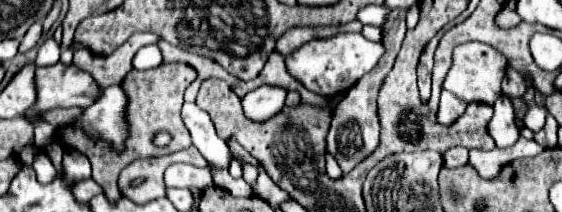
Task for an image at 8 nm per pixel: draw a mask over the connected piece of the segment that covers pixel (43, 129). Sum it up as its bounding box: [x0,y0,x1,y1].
[24,62,100,146]

